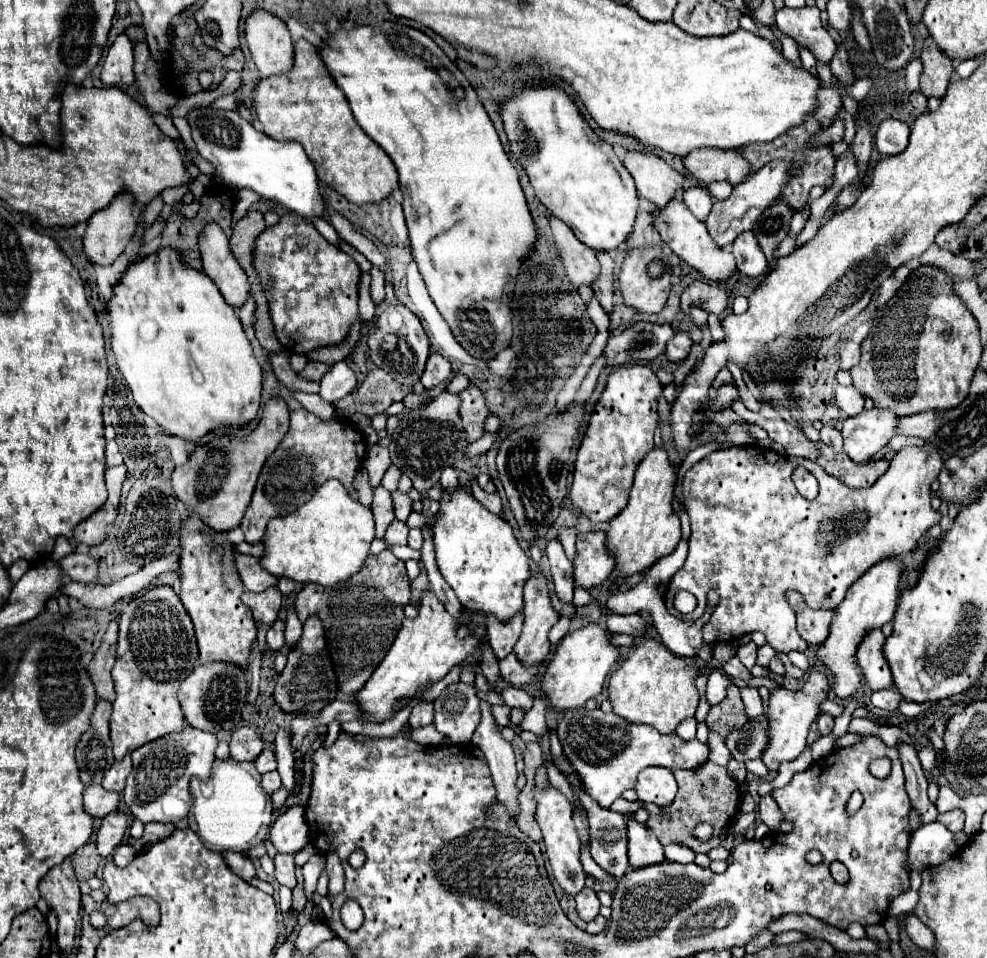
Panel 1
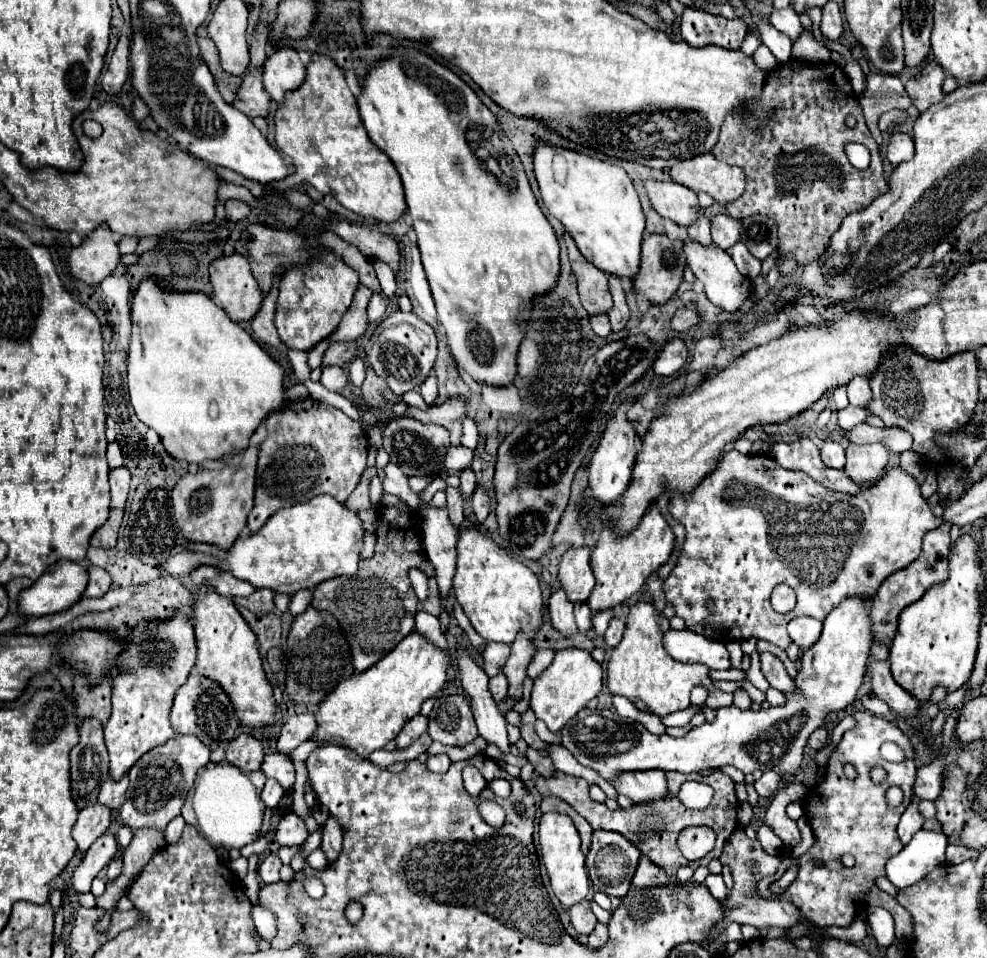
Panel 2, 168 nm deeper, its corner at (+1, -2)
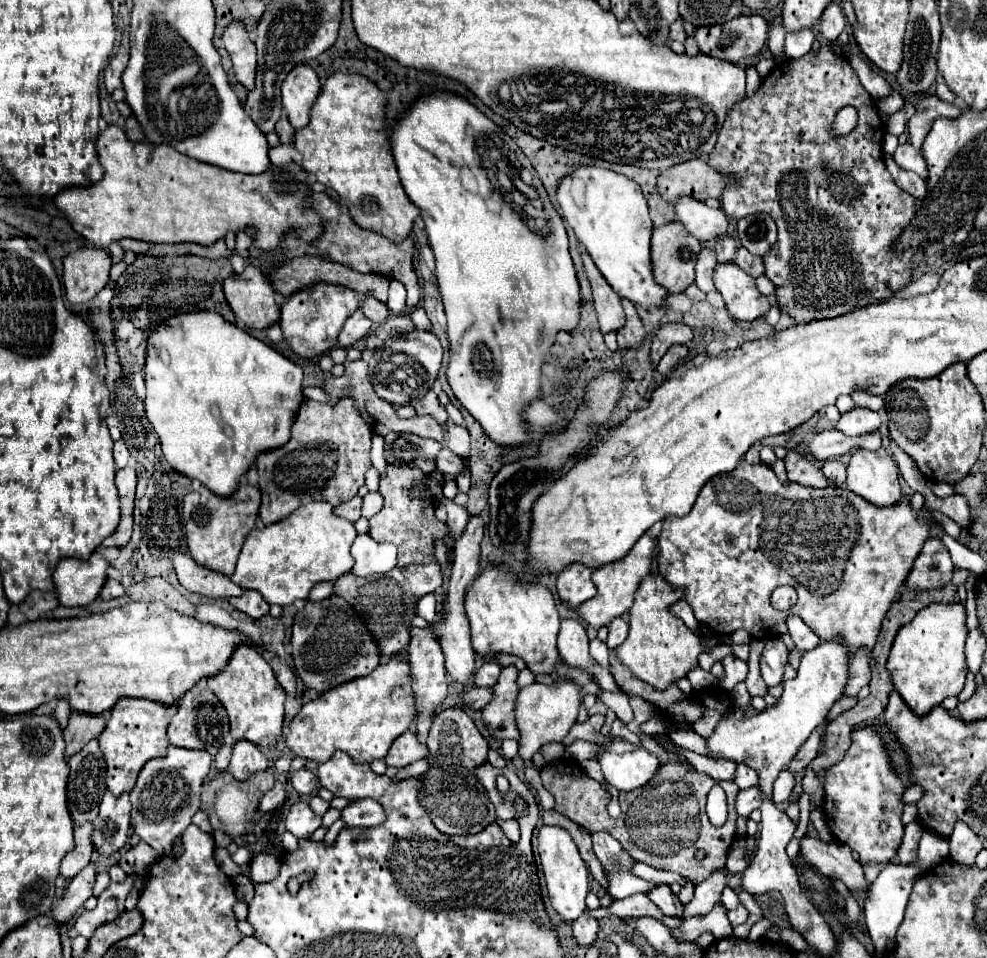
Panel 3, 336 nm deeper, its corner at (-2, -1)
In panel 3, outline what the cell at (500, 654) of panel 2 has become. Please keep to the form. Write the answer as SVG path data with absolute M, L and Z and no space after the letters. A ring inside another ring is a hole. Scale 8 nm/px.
M485 661L483 667L475 673L473 677L473 685L475 687L493 687L499 679L499 673L501 673L501 667L499 663L495 661Z

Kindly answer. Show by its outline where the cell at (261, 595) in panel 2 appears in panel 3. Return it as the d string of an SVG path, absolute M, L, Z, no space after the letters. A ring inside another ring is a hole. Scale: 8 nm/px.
M243 591L241 597L229 597L229 603L237 611L243 611L253 619L259 619L269 613L269 603L257 591Z

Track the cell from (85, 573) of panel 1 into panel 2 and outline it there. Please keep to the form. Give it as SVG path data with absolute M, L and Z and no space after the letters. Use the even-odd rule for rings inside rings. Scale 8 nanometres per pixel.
M90 564L88 566L88 586L84 590L84 596L88 596L88 598L100 598L100 596L104 596L108 592L110 584L112 584L110 574L104 568Z

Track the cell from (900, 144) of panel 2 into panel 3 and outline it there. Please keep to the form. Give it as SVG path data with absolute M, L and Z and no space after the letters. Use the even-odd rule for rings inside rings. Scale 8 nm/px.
M905 143L905 145L899 145L897 151L893 153L893 159L895 163L901 167L901 169L909 169L909 171L915 171L923 181L927 179L927 167L925 167L925 159L921 157L919 151L915 151L911 147L911 143Z

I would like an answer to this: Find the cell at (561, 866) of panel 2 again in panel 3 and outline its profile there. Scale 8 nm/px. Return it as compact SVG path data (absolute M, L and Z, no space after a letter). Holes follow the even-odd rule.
M541 827L537 835L537 849L539 849L539 859L543 867L549 901L563 921L573 923L585 911L585 895L589 893L587 865L581 859L579 849L573 843L571 835L561 827Z

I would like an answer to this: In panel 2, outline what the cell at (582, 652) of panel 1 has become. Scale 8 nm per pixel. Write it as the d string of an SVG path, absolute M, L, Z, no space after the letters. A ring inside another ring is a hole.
M564 648L558 650L554 662L534 680L534 688L530 694L530 706L536 718L544 720L550 732L560 732L564 724L576 716L586 704L596 698L602 690L602 666L590 656L588 650L582 648Z

